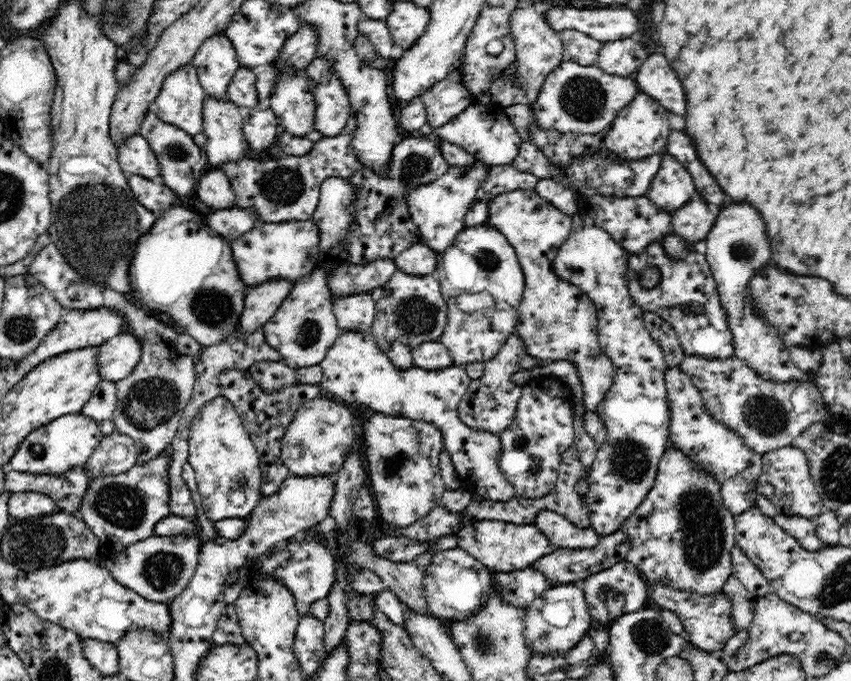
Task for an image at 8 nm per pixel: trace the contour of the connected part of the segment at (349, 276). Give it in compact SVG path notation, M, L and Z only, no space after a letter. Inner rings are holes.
M394 258L374 260L368 264L342 264L328 272L326 281L331 297L340 298L354 294L369 293L384 286L397 270Z

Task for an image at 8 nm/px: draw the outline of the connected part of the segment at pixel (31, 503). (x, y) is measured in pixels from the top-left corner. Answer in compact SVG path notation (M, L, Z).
M39 492L12 493L8 500L10 518L28 519L50 515L58 510L54 499Z

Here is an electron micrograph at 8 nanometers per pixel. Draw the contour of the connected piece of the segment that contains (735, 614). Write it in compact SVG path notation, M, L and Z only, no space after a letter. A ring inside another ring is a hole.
M734 575L728 576L721 590L732 601L732 628L738 632L743 628L749 628L754 617L755 604L760 596L750 592Z

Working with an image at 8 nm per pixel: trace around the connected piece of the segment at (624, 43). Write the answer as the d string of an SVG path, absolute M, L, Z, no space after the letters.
M630 38L604 42L597 56L596 64L604 72L614 76L630 77L640 68L648 58L642 43Z

